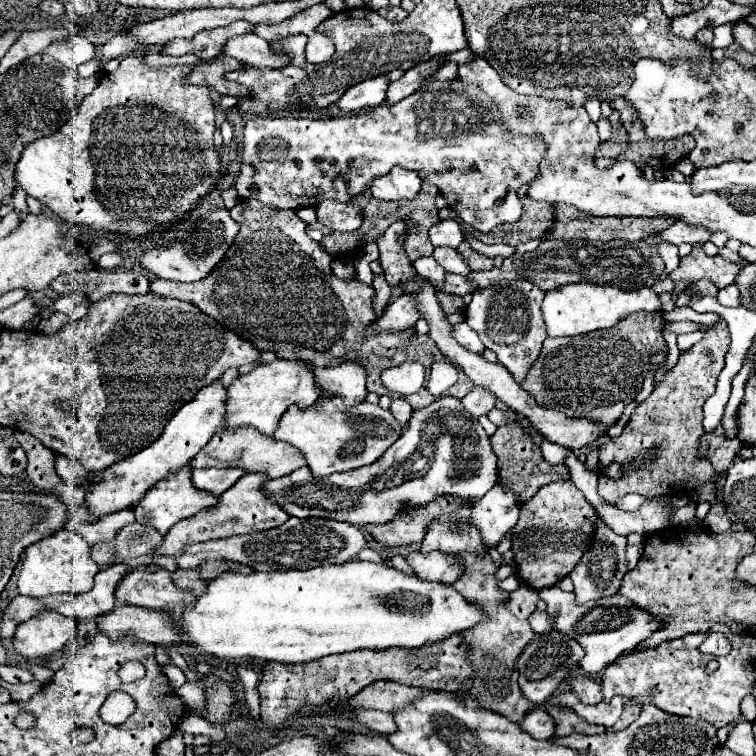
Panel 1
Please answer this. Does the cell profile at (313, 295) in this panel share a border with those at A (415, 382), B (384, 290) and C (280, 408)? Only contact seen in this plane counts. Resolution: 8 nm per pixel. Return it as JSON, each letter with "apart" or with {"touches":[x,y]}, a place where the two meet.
{"A":{"touches":[397,365]},"B":{"touches":[372,302]},"C":{"touches":[291,360]}}

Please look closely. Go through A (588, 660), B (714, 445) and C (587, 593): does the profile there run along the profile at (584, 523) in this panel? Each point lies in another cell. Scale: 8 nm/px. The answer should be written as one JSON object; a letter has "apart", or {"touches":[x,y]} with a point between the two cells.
{"A":{"touches":[547,586]},"B":"apart","C":{"touches":[585,548]}}

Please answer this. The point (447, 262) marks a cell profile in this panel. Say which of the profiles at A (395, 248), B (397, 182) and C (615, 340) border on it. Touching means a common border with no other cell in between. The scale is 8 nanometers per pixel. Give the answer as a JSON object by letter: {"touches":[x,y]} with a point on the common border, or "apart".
{"A":"apart","B":"apart","C":"apart"}

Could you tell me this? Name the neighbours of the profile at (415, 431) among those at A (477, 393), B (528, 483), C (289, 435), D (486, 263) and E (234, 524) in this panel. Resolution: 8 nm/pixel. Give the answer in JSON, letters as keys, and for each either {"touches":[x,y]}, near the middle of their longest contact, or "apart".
{"A":{"touches":[466,410]},"B":{"touches":[496,459]},"C":{"touches":[351,469]},"D":"apart","E":{"touches":[273,500]}}

